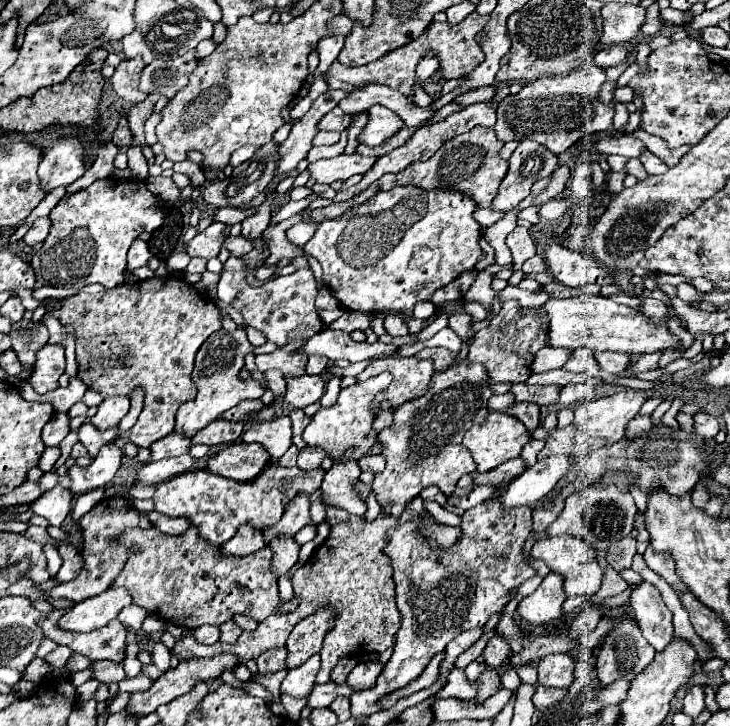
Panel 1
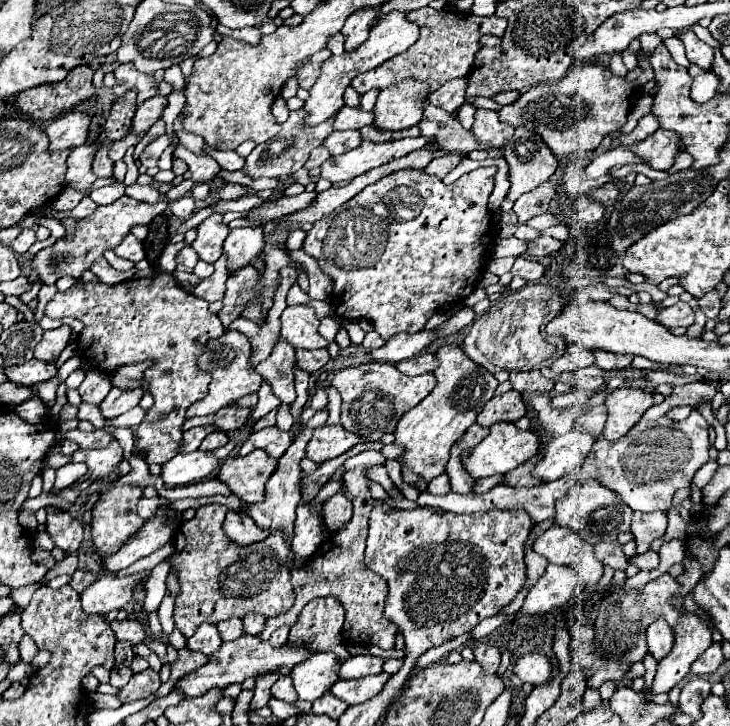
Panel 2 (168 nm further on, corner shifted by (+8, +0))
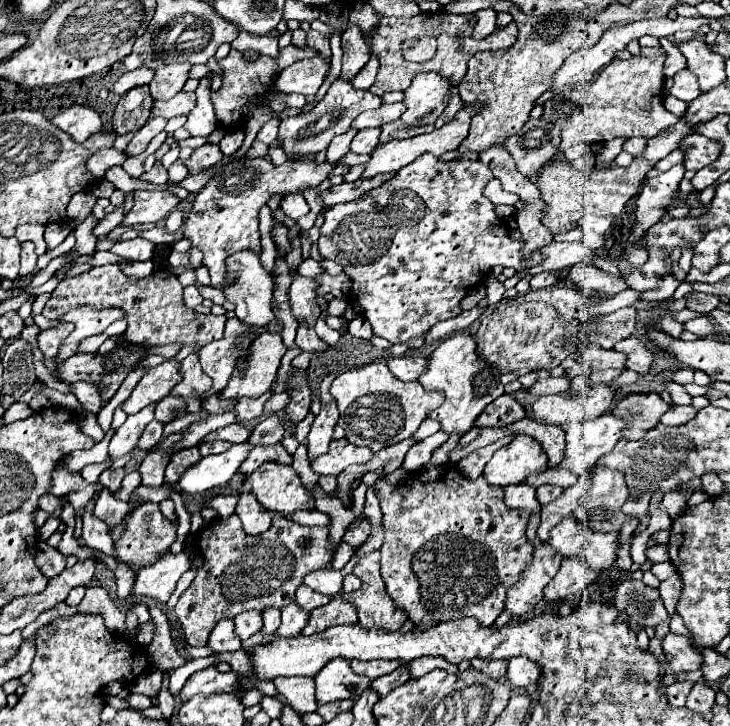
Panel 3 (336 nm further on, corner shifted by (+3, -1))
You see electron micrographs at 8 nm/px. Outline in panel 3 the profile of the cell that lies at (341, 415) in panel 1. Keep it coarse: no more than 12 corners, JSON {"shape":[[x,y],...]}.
{"shape":[[347,439],[331,441],[329,451],[311,463],[317,475],[337,477],[345,467],[373,457],[369,447]]}

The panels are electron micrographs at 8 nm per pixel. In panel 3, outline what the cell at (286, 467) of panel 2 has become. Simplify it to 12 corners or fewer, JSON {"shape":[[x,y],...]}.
{"shape":[[323,405],[309,429],[311,461],[329,451],[337,405]]}

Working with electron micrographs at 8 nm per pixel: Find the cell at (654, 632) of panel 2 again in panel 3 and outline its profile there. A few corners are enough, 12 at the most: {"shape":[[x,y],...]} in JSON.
{"shape":[[669,633],[663,651],[675,673],[697,671],[701,651],[691,639]]}

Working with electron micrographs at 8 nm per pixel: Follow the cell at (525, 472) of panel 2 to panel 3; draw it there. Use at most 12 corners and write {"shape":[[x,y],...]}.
{"shape":[[555,485],[537,487],[537,499],[543,505],[555,501],[563,489]]}

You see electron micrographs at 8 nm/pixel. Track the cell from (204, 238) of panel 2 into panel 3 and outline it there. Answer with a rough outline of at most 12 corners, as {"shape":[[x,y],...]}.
{"shape":[[241,155],[197,193],[183,235],[211,287],[227,257],[261,253],[273,195],[319,187],[335,163]]}

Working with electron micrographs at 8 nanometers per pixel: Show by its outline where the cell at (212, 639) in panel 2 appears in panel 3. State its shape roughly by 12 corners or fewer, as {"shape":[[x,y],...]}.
{"shape":[[233,619],[219,621],[209,637],[215,653],[241,649]]}

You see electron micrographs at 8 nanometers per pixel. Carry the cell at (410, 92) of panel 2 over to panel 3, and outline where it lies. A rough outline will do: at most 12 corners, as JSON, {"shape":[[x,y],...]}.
{"shape":[[419,73],[405,91],[405,125],[429,125],[445,111],[453,85]]}

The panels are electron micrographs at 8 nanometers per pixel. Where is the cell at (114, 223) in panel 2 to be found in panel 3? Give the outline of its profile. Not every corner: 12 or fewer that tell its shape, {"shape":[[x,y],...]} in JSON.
{"shape":[[135,191],[123,225],[157,223],[179,199],[171,191]]}

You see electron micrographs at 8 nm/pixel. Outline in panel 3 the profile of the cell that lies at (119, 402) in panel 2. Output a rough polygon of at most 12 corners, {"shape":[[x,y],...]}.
{"shape":[[169,359],[145,373],[125,413],[161,401],[183,379],[179,361]]}

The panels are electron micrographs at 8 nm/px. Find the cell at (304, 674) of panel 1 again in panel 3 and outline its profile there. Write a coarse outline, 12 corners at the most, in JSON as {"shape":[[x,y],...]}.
{"shape":[[349,661],[315,675],[317,703],[359,697],[371,681]]}

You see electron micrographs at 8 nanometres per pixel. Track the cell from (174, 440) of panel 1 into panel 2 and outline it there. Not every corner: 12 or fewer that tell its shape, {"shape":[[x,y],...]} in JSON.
{"shape":[[190,428],[182,434],[180,452],[198,450],[216,428]]}

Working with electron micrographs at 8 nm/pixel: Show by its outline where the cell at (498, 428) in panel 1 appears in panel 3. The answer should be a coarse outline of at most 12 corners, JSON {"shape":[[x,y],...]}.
{"shape":[[527,435],[495,451],[485,465],[491,485],[521,485],[547,469],[539,441]]}

